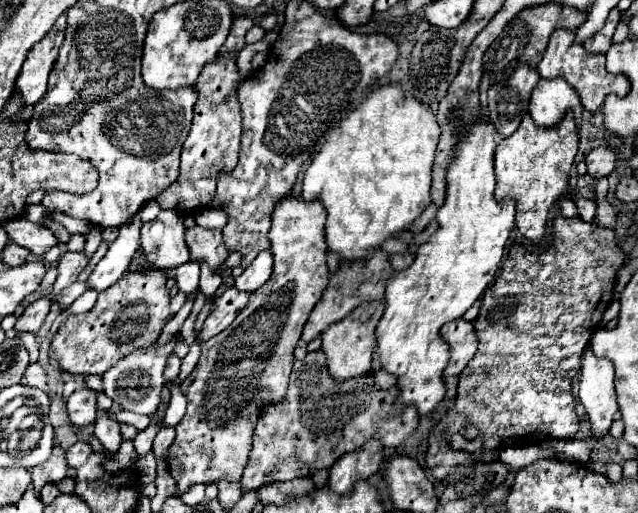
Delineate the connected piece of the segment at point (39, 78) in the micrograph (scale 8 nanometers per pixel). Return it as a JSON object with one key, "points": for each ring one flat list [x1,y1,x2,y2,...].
{"points":[[60,16,52,26,50,34,46,34,46,38,42,38,42,42,38,42,30,50,16,80,16,90,22,94,24,104,36,104,46,92,48,76,50,70,54,68,64,36,66,36,66,16]]}

